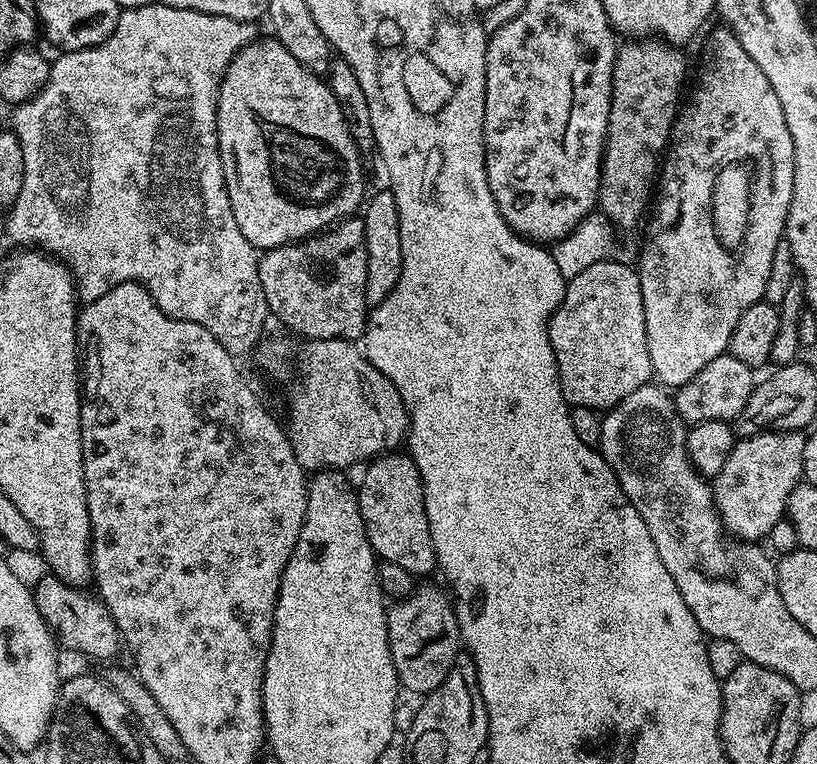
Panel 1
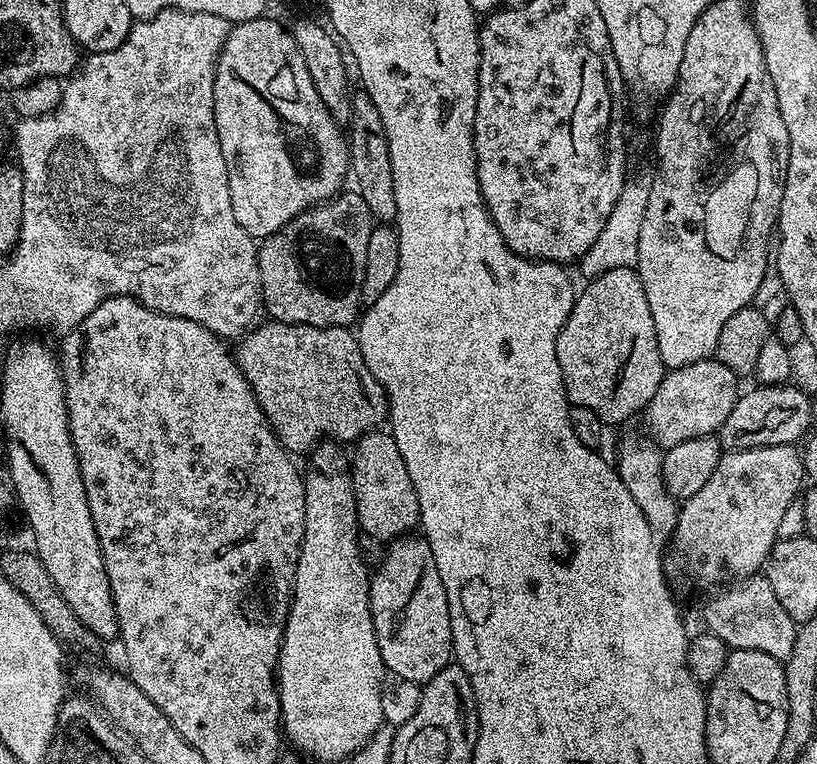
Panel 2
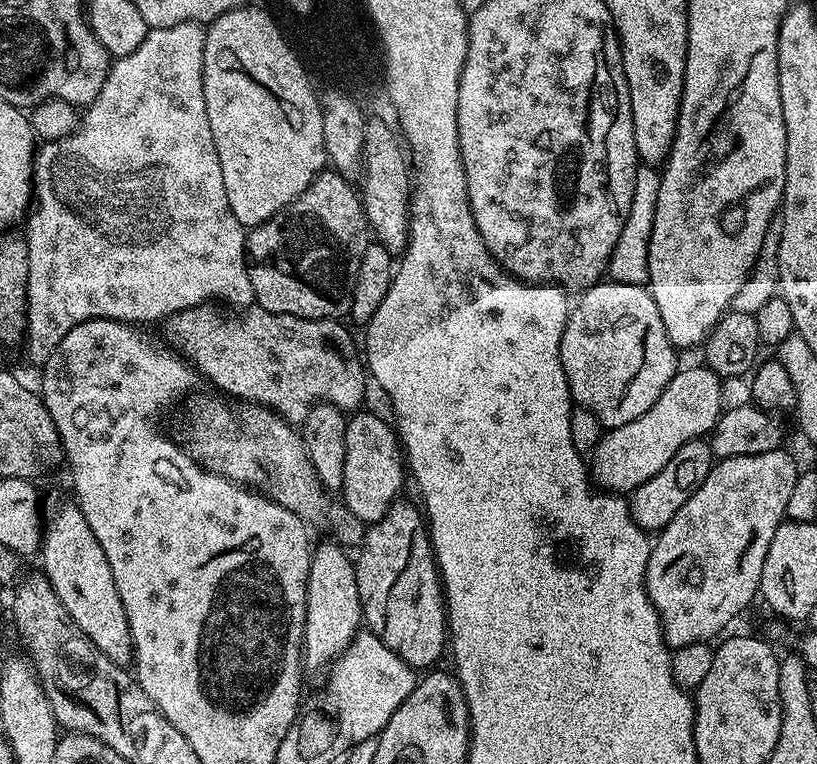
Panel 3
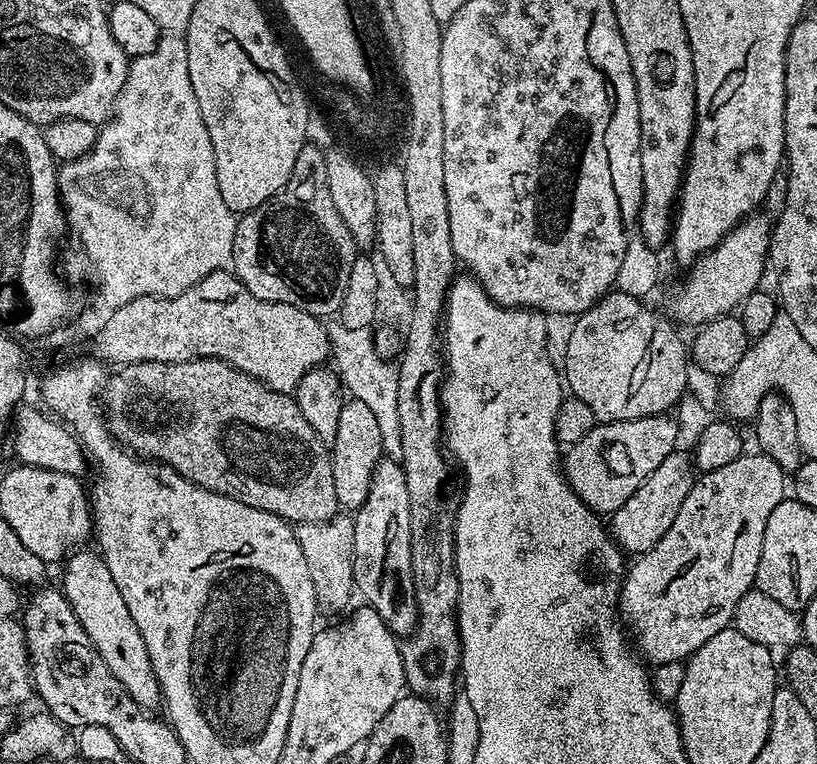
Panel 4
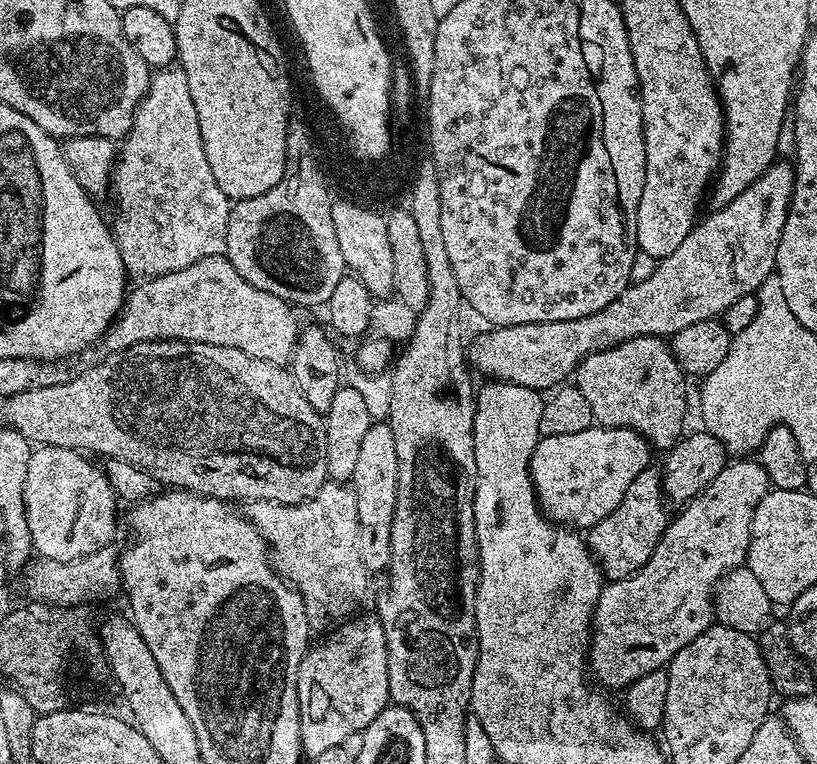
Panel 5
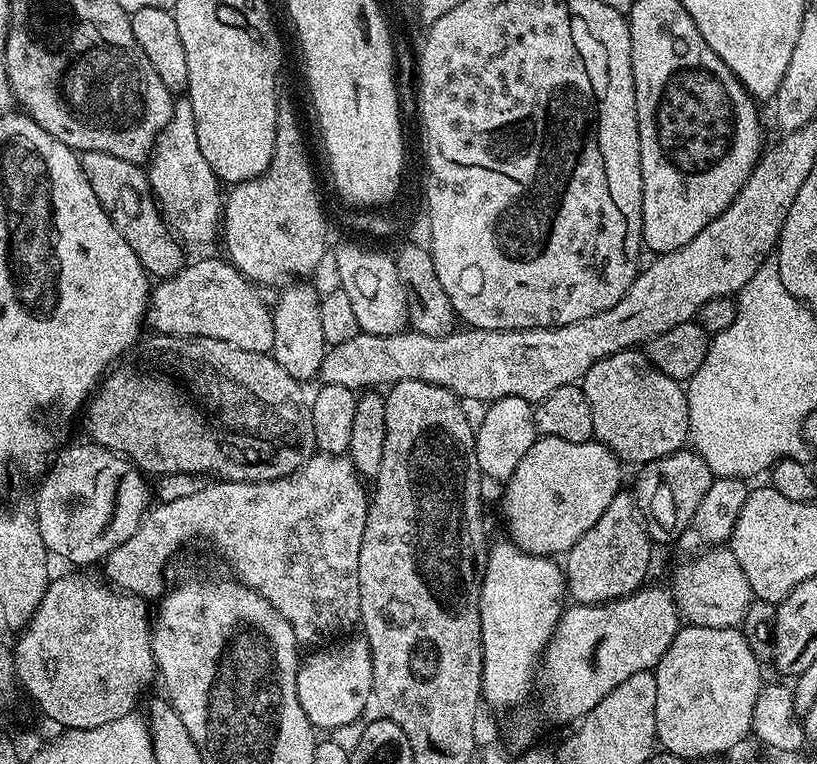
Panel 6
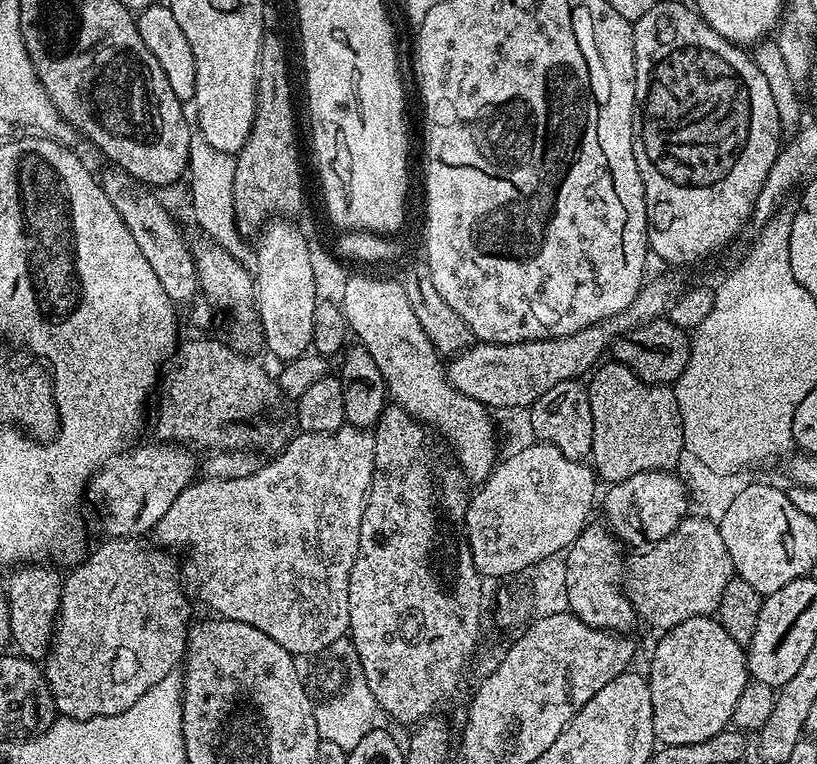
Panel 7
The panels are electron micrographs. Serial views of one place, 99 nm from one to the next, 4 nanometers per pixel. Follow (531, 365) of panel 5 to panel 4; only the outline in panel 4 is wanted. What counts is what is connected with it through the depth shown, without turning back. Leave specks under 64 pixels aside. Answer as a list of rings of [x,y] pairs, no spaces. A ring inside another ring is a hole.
[[[750,215],[734,226],[734,230],[730,230],[730,234],[720,239],[709,252],[697,258],[687,269],[688,277],[673,290],[668,300],[671,319],[680,326],[703,326],[739,309],[745,298],[761,285],[759,282],[768,268],[773,227],[773,221],[767,215]]]

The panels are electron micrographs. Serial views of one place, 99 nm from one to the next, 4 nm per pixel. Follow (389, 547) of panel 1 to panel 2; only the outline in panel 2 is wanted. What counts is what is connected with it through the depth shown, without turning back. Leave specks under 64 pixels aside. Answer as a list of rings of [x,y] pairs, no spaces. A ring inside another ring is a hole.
[[[373,430],[365,432],[355,441],[354,448],[356,456],[354,452],[350,463],[359,531],[365,536],[373,536],[385,542],[409,535],[420,523],[420,507],[414,482],[410,482],[406,462],[402,462],[402,453],[398,451],[398,442],[394,442],[387,431]]]

